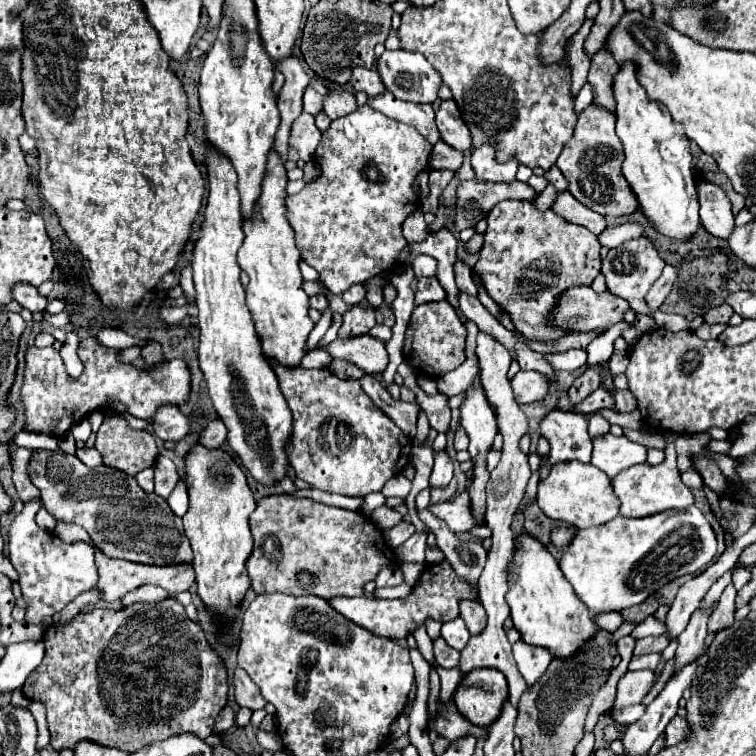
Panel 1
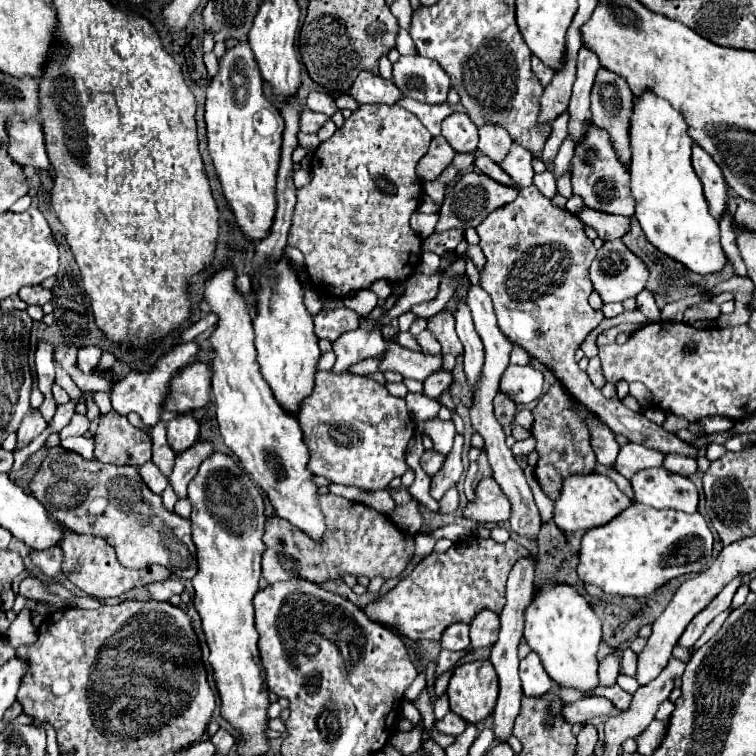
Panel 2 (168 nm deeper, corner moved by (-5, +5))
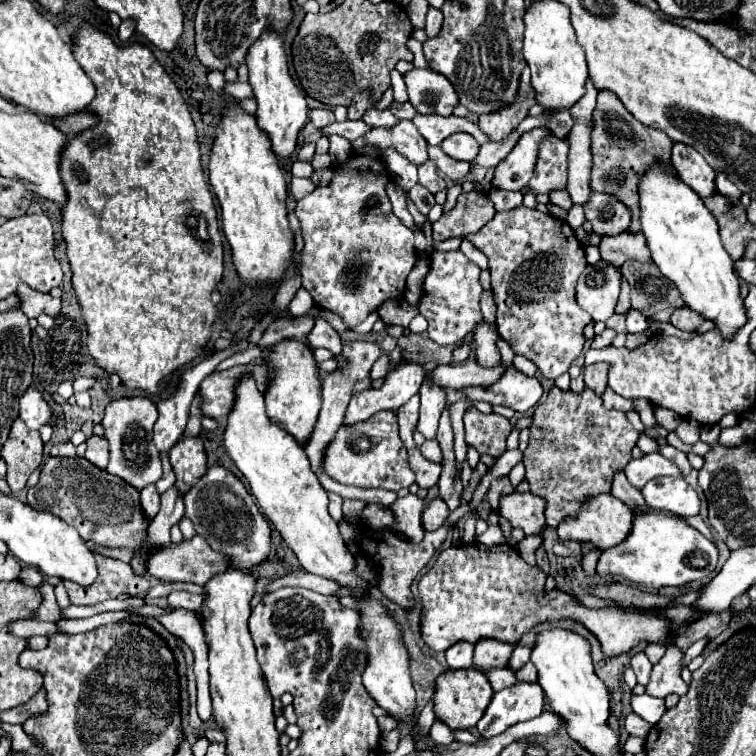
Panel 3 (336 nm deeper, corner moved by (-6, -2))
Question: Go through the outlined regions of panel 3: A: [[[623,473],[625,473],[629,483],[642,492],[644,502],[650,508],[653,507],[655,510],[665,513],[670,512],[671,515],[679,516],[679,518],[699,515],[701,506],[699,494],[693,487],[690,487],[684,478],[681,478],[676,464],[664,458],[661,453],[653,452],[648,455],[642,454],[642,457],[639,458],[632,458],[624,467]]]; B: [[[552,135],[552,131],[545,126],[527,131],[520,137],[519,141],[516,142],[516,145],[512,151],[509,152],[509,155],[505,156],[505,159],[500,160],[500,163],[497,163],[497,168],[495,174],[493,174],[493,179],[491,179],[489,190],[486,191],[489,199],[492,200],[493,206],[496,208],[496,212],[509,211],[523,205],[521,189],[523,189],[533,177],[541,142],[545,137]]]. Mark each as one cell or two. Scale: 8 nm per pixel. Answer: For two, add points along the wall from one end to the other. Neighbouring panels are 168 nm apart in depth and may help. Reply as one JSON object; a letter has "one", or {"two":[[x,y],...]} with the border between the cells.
{"A":{"two":[[680,476],[655,476],[639,490]]},"B":{"two":[[490,185],[505,190],[520,191]]}}

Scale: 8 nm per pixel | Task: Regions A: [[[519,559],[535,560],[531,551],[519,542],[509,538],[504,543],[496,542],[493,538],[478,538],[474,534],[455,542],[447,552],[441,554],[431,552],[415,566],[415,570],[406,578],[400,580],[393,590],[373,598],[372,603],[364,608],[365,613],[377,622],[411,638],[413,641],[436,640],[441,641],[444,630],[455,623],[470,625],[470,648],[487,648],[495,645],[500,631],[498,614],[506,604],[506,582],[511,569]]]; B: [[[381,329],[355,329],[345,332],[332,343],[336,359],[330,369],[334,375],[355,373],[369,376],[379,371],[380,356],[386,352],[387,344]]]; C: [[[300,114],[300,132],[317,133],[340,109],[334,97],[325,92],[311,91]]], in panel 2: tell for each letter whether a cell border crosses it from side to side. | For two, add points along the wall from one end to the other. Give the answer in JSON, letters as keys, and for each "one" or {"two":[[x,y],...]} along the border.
{"A":{"two":[[497,615],[485,608],[470,624]]},"B":{"two":[[379,357],[365,358],[357,362],[350,369],[351,371]]},"C":{"two":[[304,106],[317,112],[330,116]]}}

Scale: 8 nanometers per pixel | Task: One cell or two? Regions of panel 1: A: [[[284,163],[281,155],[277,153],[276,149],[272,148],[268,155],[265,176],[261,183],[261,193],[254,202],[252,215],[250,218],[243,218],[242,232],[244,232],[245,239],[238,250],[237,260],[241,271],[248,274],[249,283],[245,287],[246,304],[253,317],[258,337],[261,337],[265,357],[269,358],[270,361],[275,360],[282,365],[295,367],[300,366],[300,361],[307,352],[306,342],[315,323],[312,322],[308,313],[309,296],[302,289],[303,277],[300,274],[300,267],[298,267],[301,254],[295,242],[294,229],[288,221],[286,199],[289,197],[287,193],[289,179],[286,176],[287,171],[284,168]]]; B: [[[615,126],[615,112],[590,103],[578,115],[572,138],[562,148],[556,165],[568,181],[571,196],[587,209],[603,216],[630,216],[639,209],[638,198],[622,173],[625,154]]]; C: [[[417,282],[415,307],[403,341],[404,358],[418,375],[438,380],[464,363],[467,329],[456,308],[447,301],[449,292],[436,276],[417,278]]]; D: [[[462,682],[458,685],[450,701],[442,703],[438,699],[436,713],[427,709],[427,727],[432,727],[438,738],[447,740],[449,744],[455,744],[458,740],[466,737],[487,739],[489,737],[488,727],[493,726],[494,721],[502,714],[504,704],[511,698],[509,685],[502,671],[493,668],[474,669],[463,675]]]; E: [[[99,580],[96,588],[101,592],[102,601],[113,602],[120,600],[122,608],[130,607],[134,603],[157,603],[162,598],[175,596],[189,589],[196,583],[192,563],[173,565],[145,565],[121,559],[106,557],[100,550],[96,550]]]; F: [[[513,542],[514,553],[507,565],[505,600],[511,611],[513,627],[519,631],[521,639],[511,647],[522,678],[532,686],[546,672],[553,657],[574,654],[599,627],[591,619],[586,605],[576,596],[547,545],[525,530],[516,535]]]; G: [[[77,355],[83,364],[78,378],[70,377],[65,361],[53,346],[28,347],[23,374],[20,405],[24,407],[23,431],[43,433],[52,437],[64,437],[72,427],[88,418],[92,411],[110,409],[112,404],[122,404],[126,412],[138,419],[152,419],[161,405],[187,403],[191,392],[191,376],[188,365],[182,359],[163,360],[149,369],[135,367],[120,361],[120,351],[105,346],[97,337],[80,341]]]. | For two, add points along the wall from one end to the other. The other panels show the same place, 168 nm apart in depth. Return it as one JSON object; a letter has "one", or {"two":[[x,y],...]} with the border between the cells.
{"A":"one","B":"one","C":{"two":[[446,300],[432,300],[415,305]]},"D":{"two":[[453,696],[455,706],[462,715],[475,724],[486,728]]},"E":{"two":[[169,595],[160,586],[146,583],[133,588],[119,599]]},"F":{"two":[[521,638],[529,644],[544,646],[553,656]]},"G":"one"}

